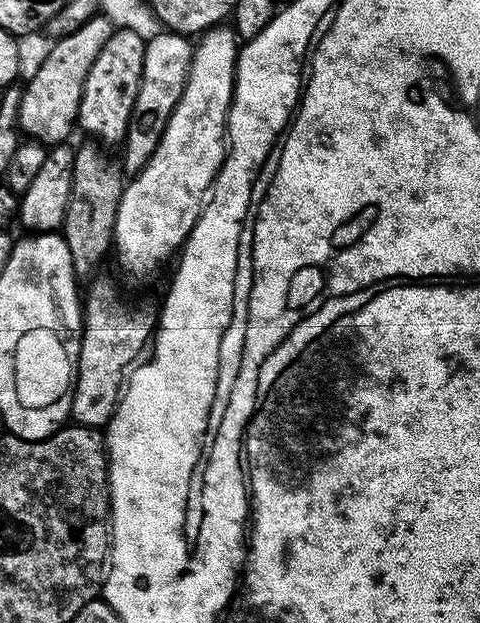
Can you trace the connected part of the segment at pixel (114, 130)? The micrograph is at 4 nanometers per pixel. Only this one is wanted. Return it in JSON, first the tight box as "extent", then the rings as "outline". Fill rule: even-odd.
{"extent":[77,29,147,143],"outline":[[[115,29],[114,35],[100,49],[93,60],[83,82],[79,100],[77,129],[86,134],[95,134],[103,143],[121,143],[126,136],[126,129],[140,92],[140,80],[144,72],[144,52],[147,39],[141,38],[134,31]]]}

